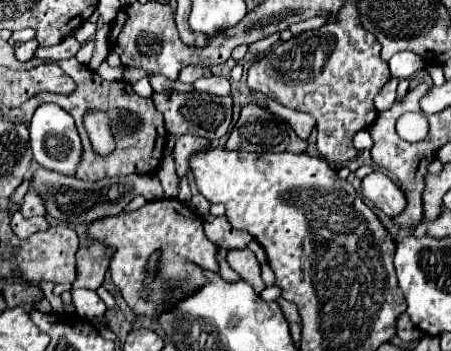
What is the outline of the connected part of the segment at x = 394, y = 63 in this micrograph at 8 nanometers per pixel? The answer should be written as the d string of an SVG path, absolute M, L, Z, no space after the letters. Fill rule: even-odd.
M401 51L397 55L391 57L389 61L389 67L391 67L391 75L397 77L397 79L407 79L411 77L413 73L421 71L425 67L425 61L421 55L413 53L413 51Z

